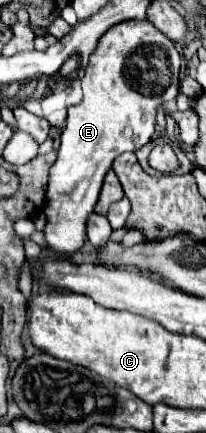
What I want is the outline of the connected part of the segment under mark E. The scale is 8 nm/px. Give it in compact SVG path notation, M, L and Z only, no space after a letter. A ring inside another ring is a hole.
M123 21L105 33L89 59L87 73L83 77L83 101L73 105L67 115L67 125L61 133L61 145L57 151L57 161L49 171L49 187L45 193L43 213L47 217L45 247L51 249L57 257L67 257L77 253L87 239L85 227L89 215L97 205L97 197L103 185L105 173L111 169L115 157L125 151L137 151L151 141L155 129L155 111L161 103L167 103L179 95L179 67L181 55L175 49L173 41L167 39L161 31L149 21Z

